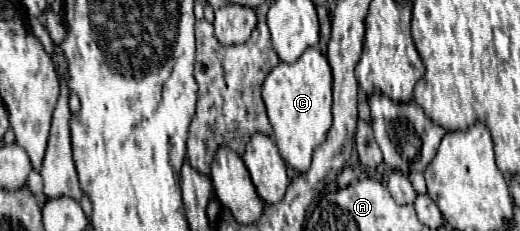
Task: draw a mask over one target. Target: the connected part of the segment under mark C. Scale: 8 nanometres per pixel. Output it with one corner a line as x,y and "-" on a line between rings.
309,47
295,63
279,63
265,77
263,103
283,161
295,171
305,173
311,165
313,149
323,143
331,127
331,67
327,57

